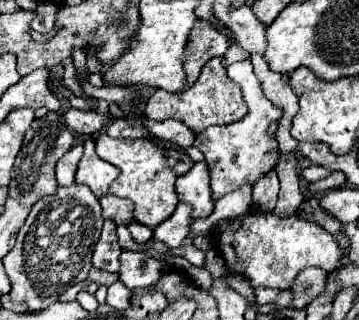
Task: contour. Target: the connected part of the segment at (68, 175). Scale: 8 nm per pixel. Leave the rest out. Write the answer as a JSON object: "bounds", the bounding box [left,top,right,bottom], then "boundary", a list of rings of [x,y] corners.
{"bounds":[56,143,82,185],"boundary":[[[76,143],[58,163],[56,163],[56,179],[58,185],[72,185],[76,175],[76,165],[82,157],[82,143]]]}

